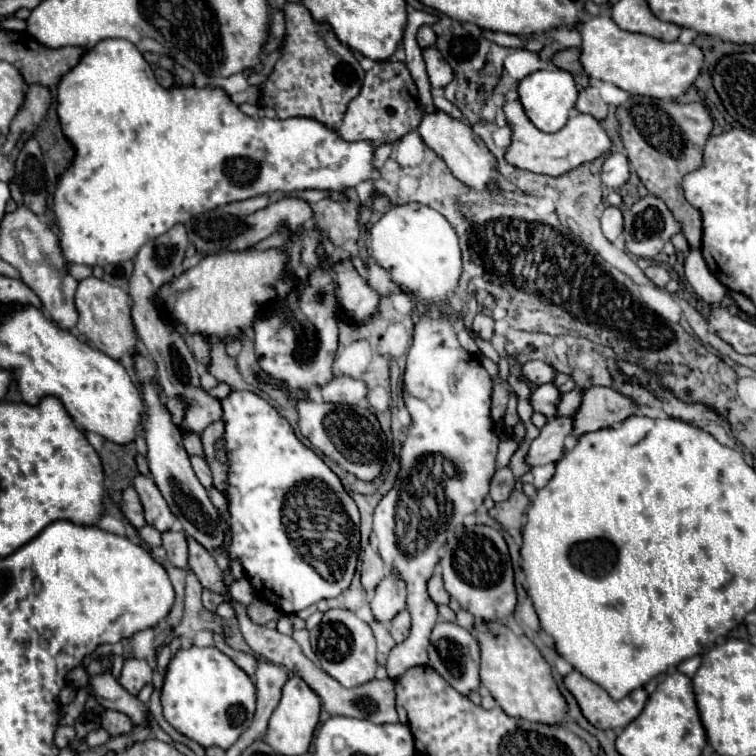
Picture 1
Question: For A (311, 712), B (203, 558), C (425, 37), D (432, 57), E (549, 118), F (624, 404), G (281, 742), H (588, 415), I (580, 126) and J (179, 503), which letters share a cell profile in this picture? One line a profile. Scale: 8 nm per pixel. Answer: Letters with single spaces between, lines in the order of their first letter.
A G
B
C
D
E
F H
I
J

